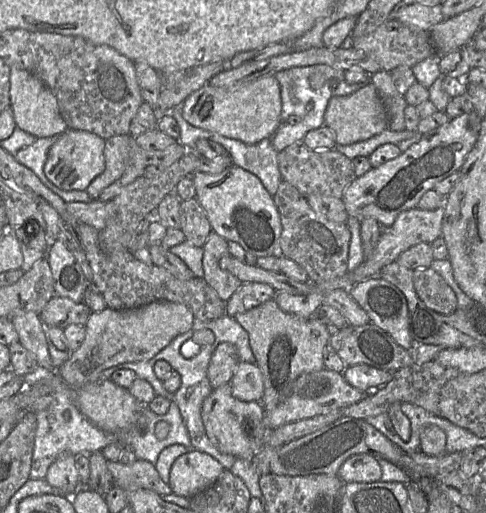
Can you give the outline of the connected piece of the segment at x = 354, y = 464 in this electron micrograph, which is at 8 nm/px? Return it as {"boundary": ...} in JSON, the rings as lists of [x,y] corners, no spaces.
{"boundary":[[[370,454],[349,457],[339,468],[337,476],[346,483],[373,483],[381,479],[382,471],[377,459]]]}

